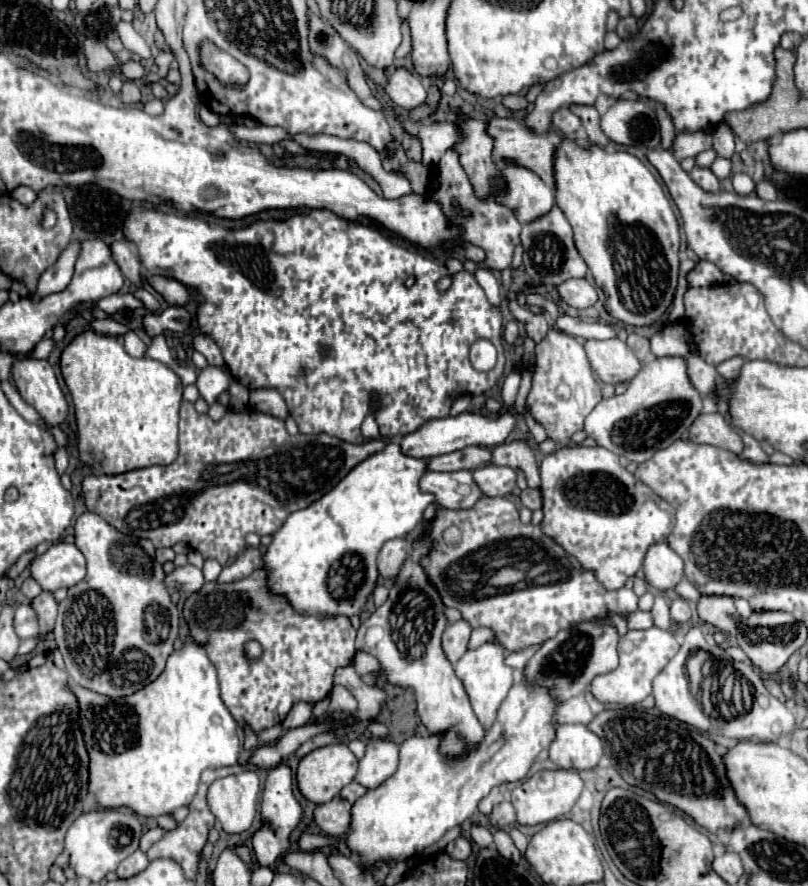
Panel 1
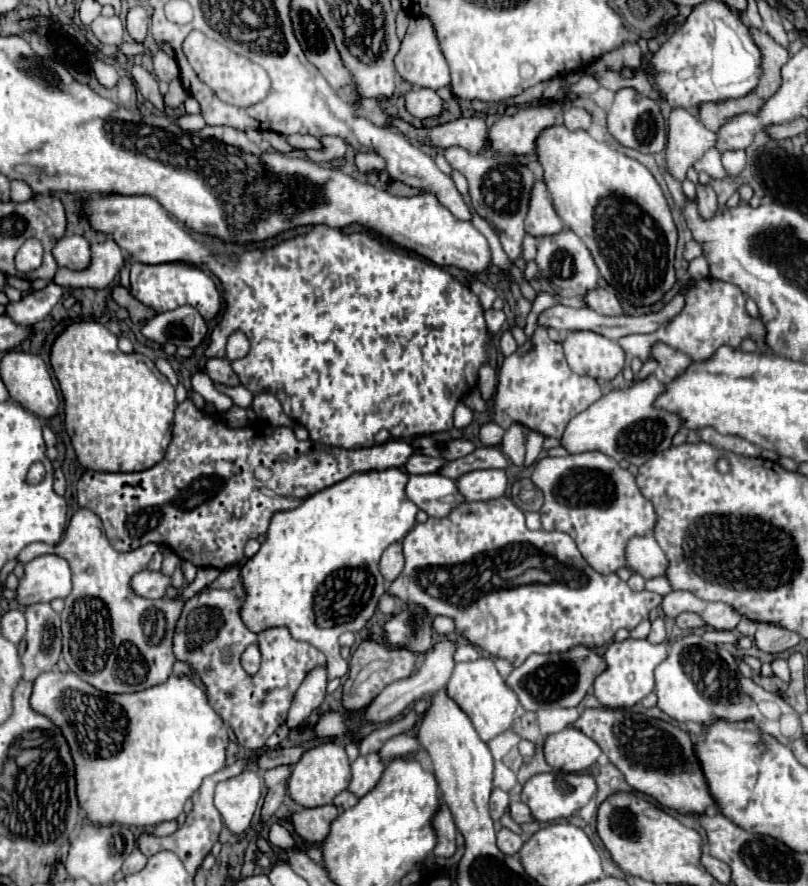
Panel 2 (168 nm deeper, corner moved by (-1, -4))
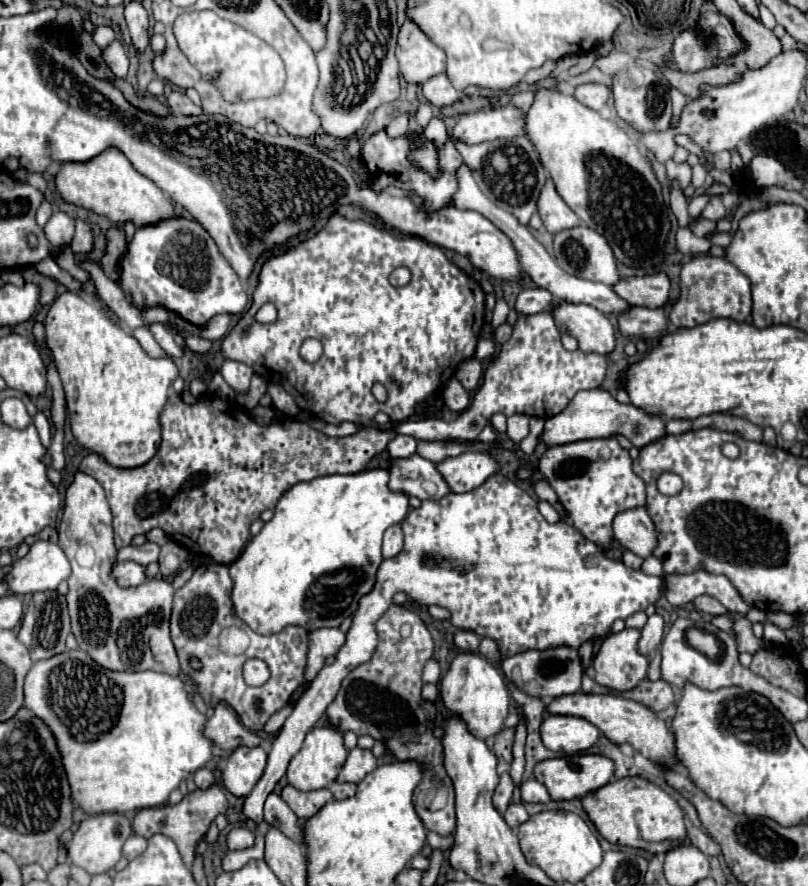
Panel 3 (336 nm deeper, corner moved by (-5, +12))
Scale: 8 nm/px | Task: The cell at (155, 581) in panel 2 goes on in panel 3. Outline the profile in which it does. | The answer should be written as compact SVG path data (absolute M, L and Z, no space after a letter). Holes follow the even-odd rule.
M118 562L118 564L114 564L112 578L122 588L138 586L138 584L142 584L142 582L148 580L146 574L144 574L144 566L138 564L138 562Z

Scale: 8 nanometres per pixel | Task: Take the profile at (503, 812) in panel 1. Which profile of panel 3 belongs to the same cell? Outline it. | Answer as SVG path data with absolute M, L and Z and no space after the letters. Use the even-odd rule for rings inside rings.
M530 778L522 784L522 802L550 802L550 794L544 784Z

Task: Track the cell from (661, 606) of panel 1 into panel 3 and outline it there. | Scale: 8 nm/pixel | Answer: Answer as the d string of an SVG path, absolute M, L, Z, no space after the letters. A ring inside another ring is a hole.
M654 614L648 618L646 626L640 632L638 652L642 656L650 656L658 648L658 644L662 642L662 638L664 638L664 620L662 620L662 616Z

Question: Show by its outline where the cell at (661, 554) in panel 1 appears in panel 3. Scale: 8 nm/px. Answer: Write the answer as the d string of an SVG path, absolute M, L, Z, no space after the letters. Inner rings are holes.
M644 506L618 512L614 516L612 530L614 540L618 540L622 548L632 550L642 558L652 556L652 550L656 548L656 532Z

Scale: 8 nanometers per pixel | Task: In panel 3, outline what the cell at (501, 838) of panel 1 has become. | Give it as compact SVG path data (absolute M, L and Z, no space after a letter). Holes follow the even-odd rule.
M518 802L518 804L510 804L508 806L508 810L504 812L504 820L506 820L506 824L512 828L512 830L516 830L522 822L526 822L528 820L528 812L526 812L526 808L522 806L522 802Z

